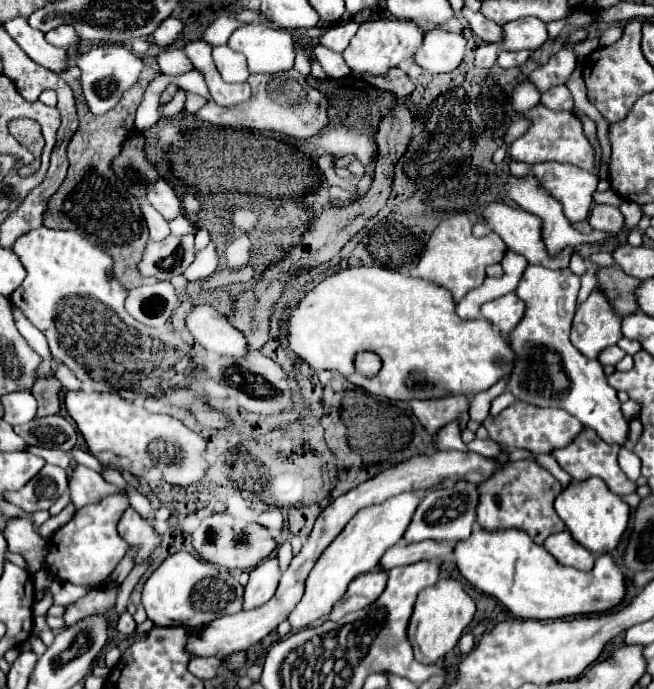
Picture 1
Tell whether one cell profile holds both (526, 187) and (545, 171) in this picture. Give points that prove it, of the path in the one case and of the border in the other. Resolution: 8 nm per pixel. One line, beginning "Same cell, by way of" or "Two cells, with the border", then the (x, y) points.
Two cells, with the border (508, 175), (516, 178), (535, 178), (540, 183), (540, 186), (562, 205), (564, 216), (574, 226)

